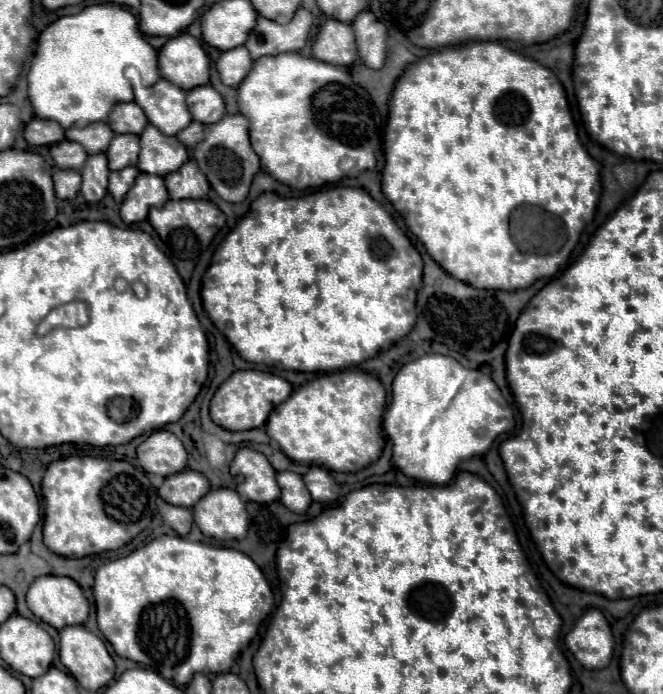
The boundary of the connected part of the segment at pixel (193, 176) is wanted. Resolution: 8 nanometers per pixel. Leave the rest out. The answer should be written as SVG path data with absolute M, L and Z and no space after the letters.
M196 161L184 163L180 171L174 171L172 175L166 175L164 179L166 179L170 199L188 199L188 197L202 199L210 191L210 183L204 179L200 169L196 167Z

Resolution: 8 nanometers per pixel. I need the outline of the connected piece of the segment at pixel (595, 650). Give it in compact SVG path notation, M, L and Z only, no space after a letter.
M598 609L586 611L566 635L564 645L586 669L602 669L610 663L614 641L606 617Z

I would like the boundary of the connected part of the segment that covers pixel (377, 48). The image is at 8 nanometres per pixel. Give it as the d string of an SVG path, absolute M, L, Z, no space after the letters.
M362 11L354 23L354 33L356 33L356 45L360 51L360 59L372 67L372 69L380 69L386 61L386 39L388 39L388 31L386 25L382 21L376 19L376 15L372 11Z

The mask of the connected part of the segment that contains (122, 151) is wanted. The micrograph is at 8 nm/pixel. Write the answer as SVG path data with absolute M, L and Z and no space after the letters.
M116 135L106 151L108 167L120 171L128 165L136 165L140 153L140 139L136 135Z

